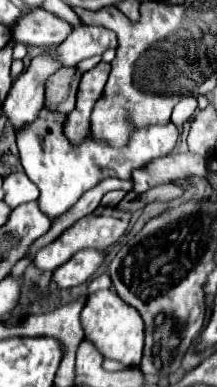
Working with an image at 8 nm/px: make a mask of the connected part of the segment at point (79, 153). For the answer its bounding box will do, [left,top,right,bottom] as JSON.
[18,110,178,222]

